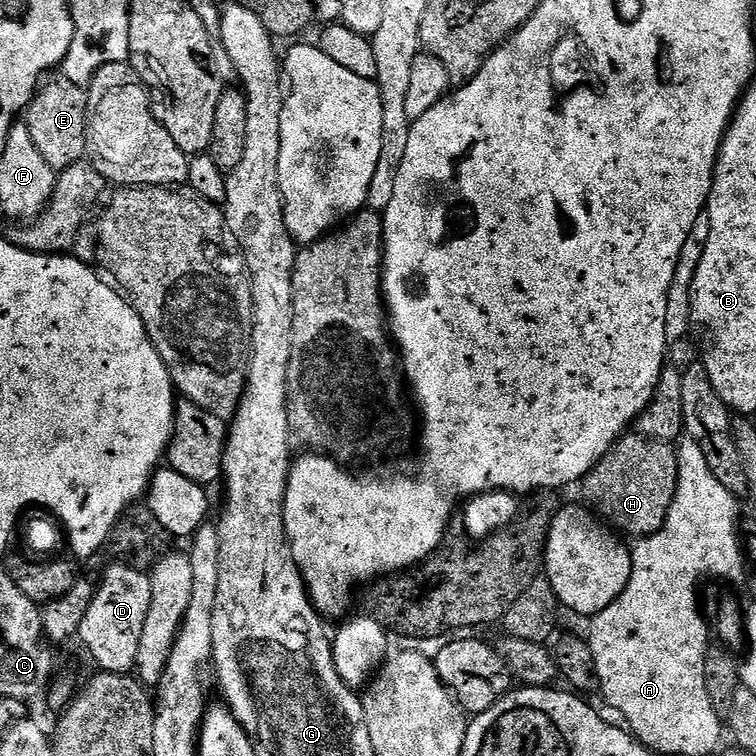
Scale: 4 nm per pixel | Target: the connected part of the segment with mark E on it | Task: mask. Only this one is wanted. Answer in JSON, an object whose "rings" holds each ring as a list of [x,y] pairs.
{"rings":[[[57,78],[49,84],[41,83],[26,109],[30,138],[34,138],[34,146],[38,146],[38,154],[42,154],[42,158],[46,158],[46,162],[50,162],[52,168],[63,170],[85,159],[88,146],[86,130],[90,111],[88,94],[85,89],[74,86],[74,82]]]}

